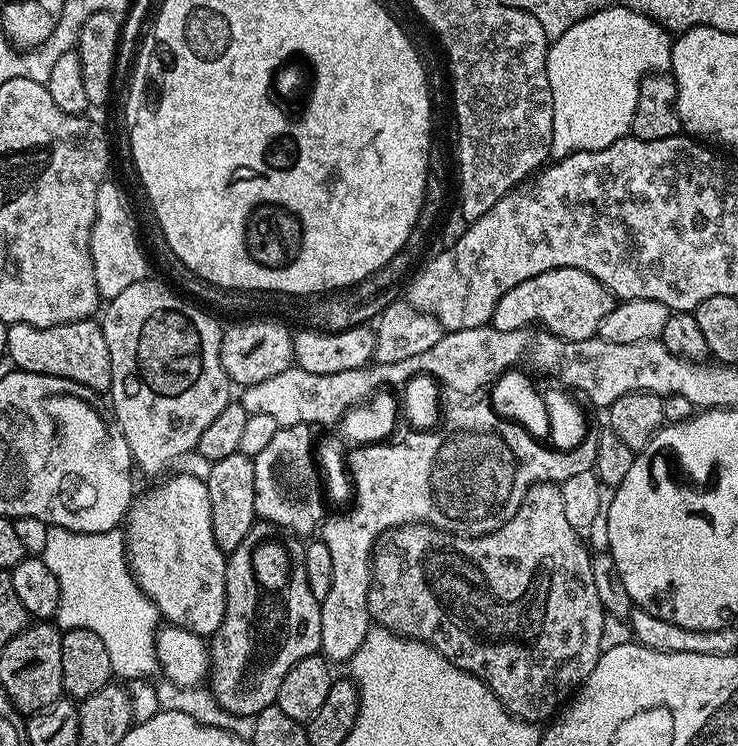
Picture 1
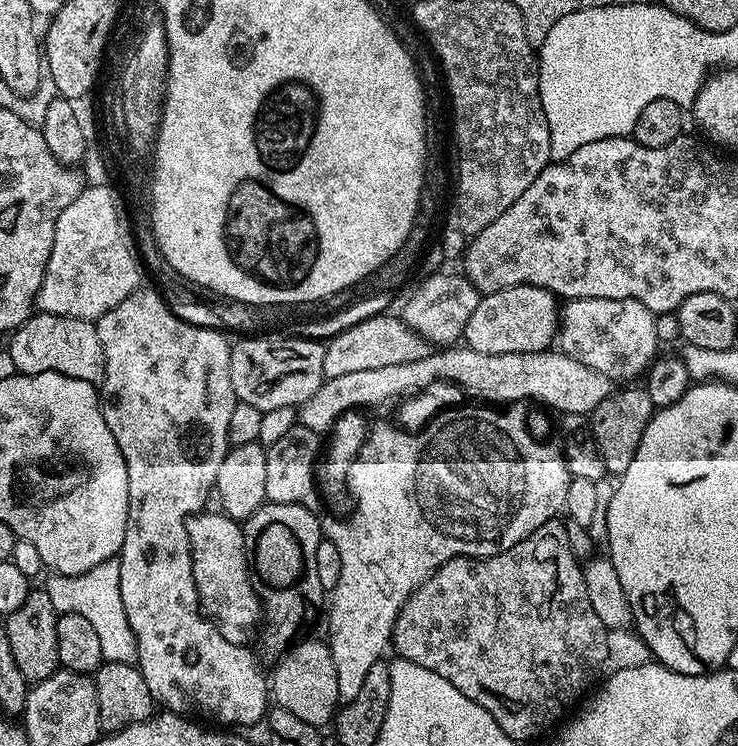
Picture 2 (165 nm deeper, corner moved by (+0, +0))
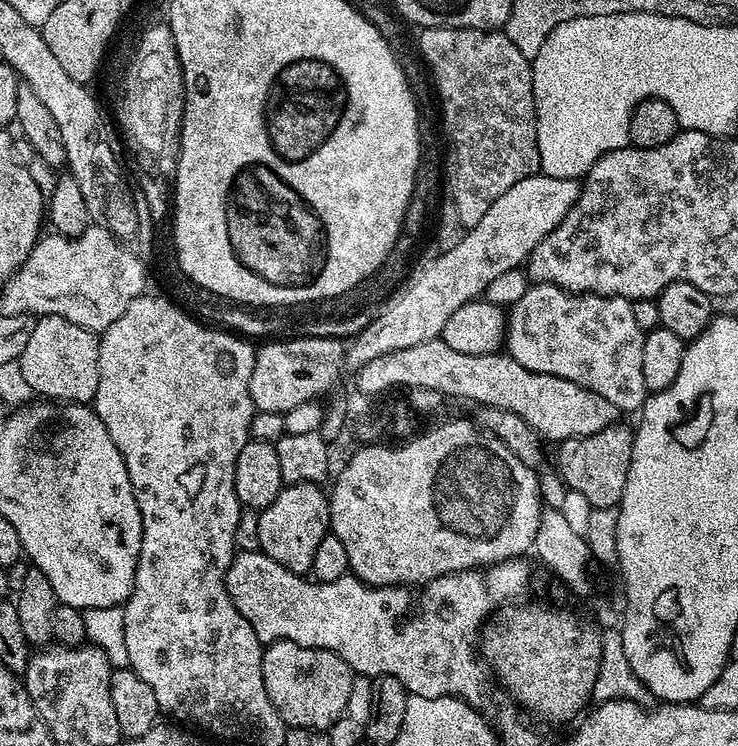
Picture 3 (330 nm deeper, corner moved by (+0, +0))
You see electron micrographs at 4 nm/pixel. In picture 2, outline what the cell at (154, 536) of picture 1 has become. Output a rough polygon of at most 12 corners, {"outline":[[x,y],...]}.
{"outline":[[223,511],[186,522],[204,615],[247,645],[262,613],[244,529]]}

